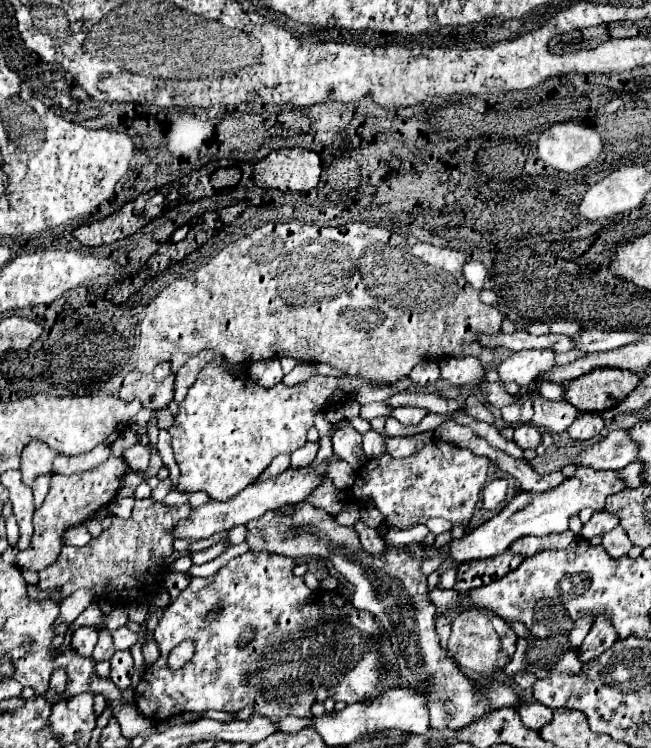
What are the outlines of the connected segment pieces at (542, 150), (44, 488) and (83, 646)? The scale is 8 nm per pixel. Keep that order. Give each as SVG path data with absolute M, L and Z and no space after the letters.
M564 122L564 124L552 124L548 126L536 140L536 152L538 158L546 164L556 168L558 172L576 172L580 168L592 166L592 162L602 158L602 164L606 162L606 152L604 152L604 142L602 138L588 126L578 126L574 122Z
M51 475L38 476L31 487L36 508L40 508L43 504L43 501L50 488L50 479Z
M82 626L72 636L72 648L80 656L90 656L94 646L96 646L96 642L98 642L98 630L94 626Z

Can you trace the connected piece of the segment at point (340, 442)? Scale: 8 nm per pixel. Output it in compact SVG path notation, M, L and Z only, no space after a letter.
M342 420L340 428L334 432L332 436L332 444L334 444L334 454L338 454L342 460L346 460L354 470L360 470L368 458L362 450L362 436L352 428L350 422Z

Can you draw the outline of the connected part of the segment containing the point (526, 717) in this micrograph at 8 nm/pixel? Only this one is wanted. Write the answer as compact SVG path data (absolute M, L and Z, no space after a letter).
M532 702L532 704L522 704L518 708L518 714L522 718L522 722L528 726L528 728L534 728L534 730L540 730L544 724L548 724L548 720L552 720L552 710L538 704L538 702Z

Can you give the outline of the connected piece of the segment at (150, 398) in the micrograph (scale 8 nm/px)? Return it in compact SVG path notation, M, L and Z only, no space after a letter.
M160 362L150 374L132 384L124 384L118 392L118 398L128 402L138 398L142 406L150 410L168 406L168 402L174 398L174 376L170 372L170 364Z

